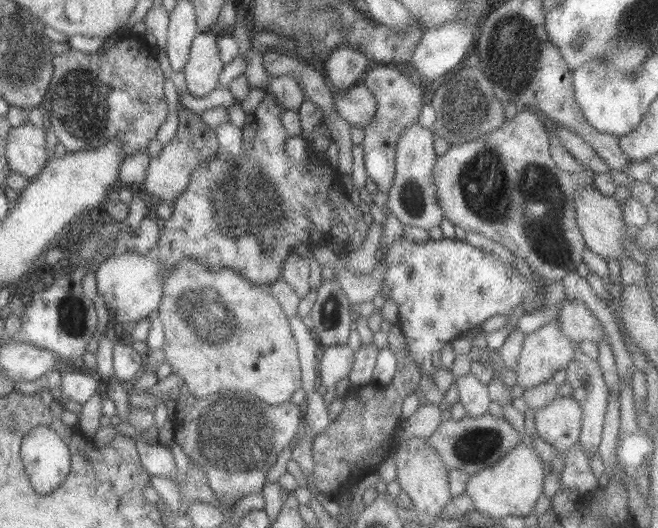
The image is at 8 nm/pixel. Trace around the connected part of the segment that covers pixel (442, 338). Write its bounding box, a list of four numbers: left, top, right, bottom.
[376,237,544,377]

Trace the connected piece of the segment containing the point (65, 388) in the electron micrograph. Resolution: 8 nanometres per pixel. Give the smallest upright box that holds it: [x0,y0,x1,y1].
[58,372,101,405]

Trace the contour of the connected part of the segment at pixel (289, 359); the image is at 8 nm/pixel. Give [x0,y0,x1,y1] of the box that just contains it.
[155,259,300,405]

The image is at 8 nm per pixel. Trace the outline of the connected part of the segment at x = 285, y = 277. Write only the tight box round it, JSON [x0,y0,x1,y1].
[280,255,314,299]

